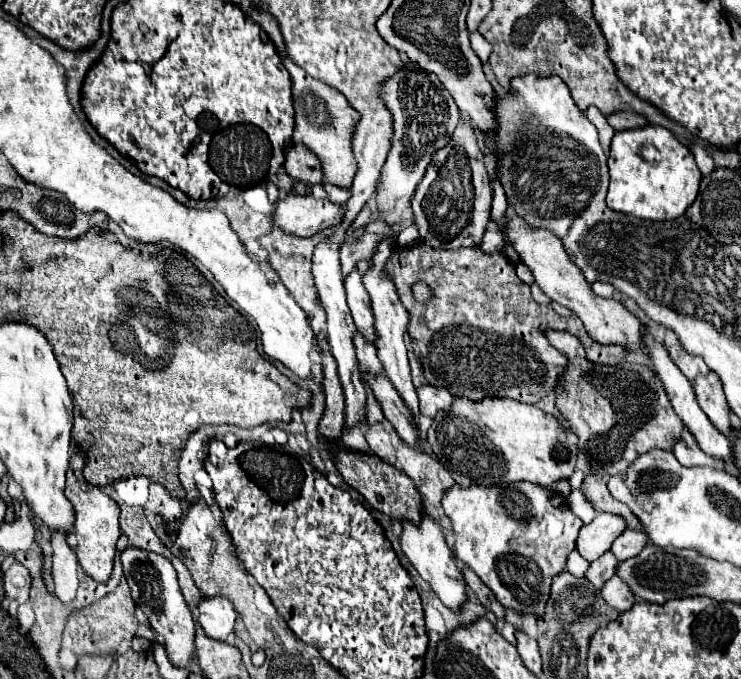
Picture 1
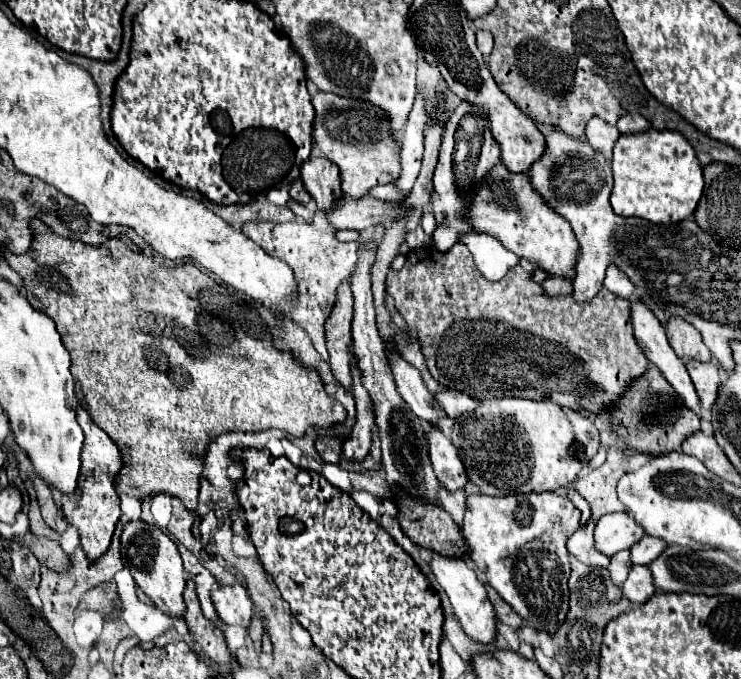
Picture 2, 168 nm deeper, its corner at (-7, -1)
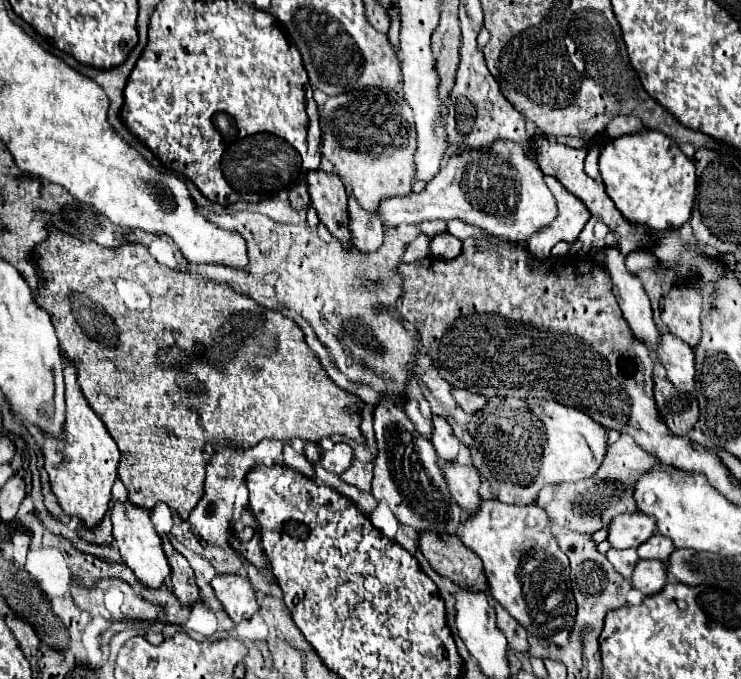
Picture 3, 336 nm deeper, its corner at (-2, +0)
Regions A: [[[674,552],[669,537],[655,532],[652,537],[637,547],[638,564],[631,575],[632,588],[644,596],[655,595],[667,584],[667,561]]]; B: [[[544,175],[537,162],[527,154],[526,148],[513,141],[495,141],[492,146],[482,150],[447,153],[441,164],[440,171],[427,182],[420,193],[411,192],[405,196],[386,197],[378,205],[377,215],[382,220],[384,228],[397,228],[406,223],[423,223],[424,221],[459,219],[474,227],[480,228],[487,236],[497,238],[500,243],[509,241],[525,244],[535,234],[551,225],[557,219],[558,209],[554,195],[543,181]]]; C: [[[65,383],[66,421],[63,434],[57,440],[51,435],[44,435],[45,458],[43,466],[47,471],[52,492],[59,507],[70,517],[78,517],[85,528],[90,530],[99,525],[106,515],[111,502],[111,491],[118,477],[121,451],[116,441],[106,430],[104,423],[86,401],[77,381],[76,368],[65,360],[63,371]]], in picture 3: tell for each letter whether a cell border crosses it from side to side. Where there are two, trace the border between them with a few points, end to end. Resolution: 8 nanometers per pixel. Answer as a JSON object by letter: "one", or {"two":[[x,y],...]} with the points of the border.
{"A":{"two":[[639,559],[657,559],[666,562]]},"B":"one","C":"one"}

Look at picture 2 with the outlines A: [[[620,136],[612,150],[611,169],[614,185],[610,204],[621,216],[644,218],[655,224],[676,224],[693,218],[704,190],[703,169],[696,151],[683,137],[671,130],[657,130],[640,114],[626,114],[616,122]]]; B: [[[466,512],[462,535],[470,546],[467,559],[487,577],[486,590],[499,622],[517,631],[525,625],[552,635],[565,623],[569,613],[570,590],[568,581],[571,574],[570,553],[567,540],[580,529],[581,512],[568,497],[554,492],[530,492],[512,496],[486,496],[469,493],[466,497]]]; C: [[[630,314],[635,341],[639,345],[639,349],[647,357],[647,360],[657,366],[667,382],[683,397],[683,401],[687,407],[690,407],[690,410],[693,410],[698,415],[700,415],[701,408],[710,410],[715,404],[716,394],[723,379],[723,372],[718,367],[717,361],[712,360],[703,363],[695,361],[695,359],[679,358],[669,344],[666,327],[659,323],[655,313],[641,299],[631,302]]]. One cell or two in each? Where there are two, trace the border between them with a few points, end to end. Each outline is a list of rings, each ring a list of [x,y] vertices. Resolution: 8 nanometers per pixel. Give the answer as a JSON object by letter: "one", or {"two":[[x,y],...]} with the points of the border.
{"A":{"two":[[651,128],[635,132],[620,135]]},"B":{"two":[[487,585],[490,585],[523,620],[524,625]]},"C":{"two":[[684,359],[685,369],[701,407]]}}

